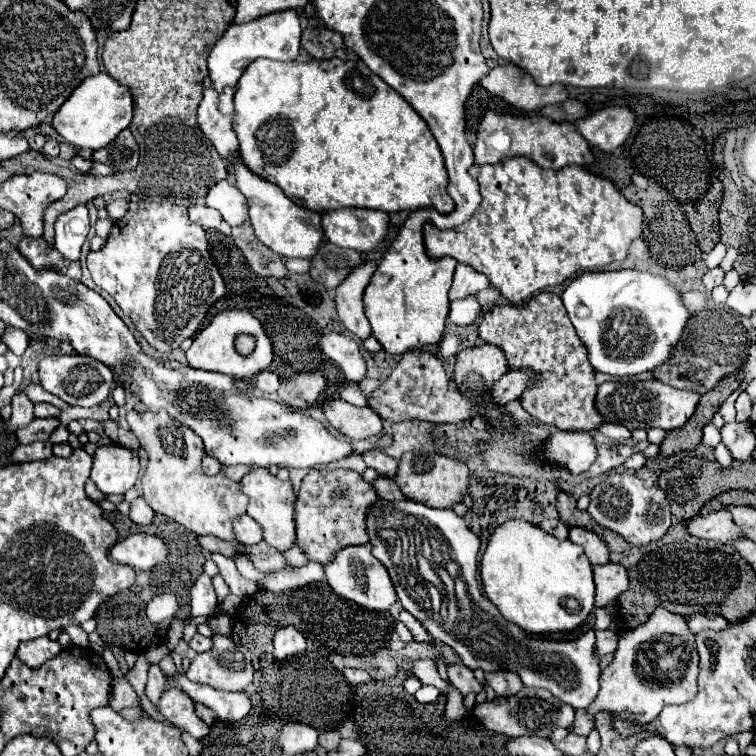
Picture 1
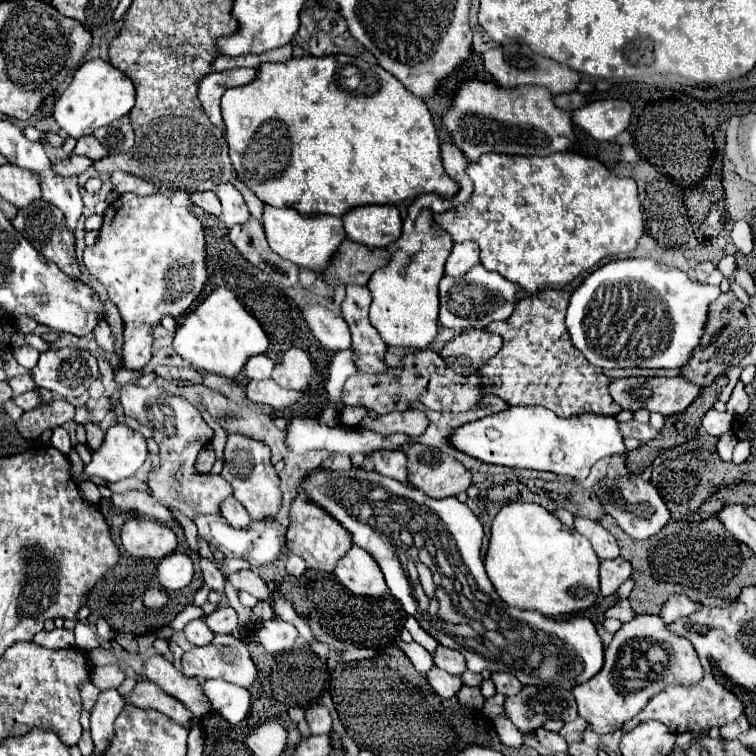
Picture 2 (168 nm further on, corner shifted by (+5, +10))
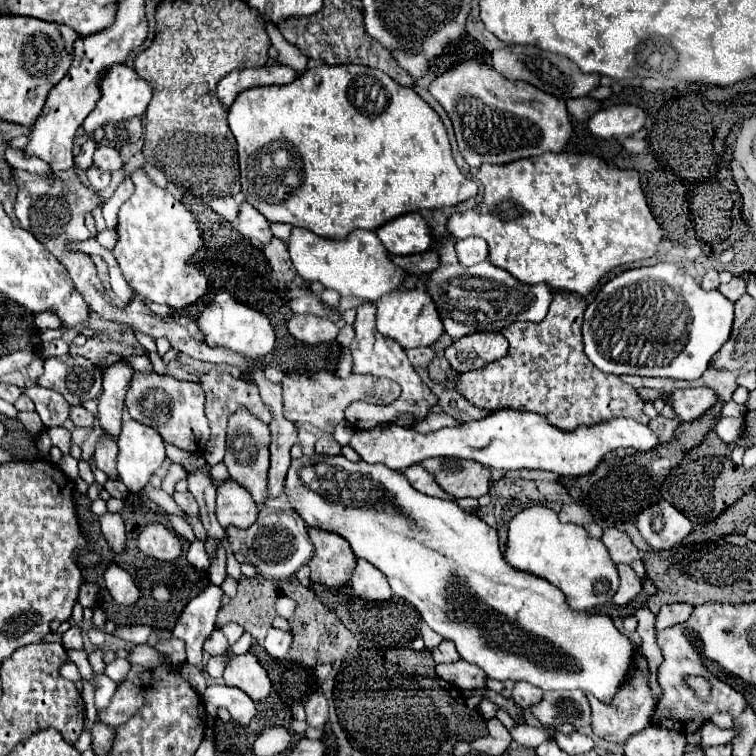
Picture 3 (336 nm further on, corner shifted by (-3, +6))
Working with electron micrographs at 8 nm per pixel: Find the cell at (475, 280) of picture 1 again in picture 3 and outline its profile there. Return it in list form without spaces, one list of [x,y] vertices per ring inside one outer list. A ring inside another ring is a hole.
[[[482,238],[458,240],[456,242],[456,254],[458,254],[458,262],[462,266],[472,266],[472,264],[484,262],[484,260],[488,260],[486,240],[482,240]]]

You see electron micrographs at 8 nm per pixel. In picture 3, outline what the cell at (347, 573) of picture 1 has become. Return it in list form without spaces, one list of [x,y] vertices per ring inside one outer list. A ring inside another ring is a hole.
[[[362,558],[356,564],[350,584],[352,584],[354,592],[364,600],[388,600],[392,594],[386,576]]]

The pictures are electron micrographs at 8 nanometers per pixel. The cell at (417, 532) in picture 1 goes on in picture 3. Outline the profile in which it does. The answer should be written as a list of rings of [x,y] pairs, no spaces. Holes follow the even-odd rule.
[[[302,456],[298,460],[292,460],[292,466],[288,470],[286,476],[286,488],[288,488],[288,500],[294,506],[294,510],[304,518],[304,522],[308,526],[316,526],[328,532],[336,532],[342,538],[346,538],[352,546],[352,552],[356,554],[356,558],[364,558],[368,562],[372,562],[380,572],[386,574],[392,592],[400,598],[404,598],[408,604],[412,604],[424,618],[424,622],[436,632],[440,634],[444,640],[452,640],[456,644],[458,654],[470,662],[480,666],[488,678],[494,680],[512,680],[512,682],[530,682],[542,690],[582,690],[582,692],[592,692],[596,698],[610,702],[610,698],[618,692],[618,688],[624,682],[624,676],[628,674],[630,666],[632,666],[632,652],[634,652],[634,644],[620,634],[612,620],[608,616],[602,614],[586,614],[586,612],[574,612],[566,606],[566,600],[562,598],[562,592],[556,586],[550,586],[548,582],[542,582],[542,578],[534,578],[532,574],[522,574],[518,570],[514,570],[510,564],[506,564],[506,560],[502,558],[500,546],[498,546],[498,534],[494,528],[490,528],[486,522],[482,522],[476,514],[464,512],[454,500],[442,500],[442,498],[434,498],[434,496],[424,496],[420,492],[416,492],[412,486],[408,486],[408,480],[400,474],[390,470],[388,466],[382,464],[368,464],[368,462],[350,462],[344,456]],[[302,468],[312,468],[314,470],[314,480],[304,482],[302,478]]]

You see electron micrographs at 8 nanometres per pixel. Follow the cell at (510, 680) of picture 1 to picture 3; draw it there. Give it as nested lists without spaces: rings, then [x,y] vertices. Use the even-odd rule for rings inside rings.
[[[516,682],[512,688],[512,700],[522,708],[530,708],[530,706],[538,704],[542,694],[544,692],[538,686],[528,684],[528,682]]]

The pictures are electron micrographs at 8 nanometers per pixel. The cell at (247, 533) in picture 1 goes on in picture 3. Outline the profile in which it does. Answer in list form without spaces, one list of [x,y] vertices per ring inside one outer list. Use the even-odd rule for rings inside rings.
[[[228,480],[222,486],[218,486],[216,496],[216,516],[218,522],[226,526],[238,526],[238,528],[250,528],[256,522],[258,506],[252,500],[252,496],[242,490],[236,482]]]

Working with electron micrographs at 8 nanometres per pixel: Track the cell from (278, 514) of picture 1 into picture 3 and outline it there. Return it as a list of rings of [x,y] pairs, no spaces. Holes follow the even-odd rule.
[[[238,410],[228,422],[228,440],[226,440],[226,456],[224,464],[228,466],[230,478],[246,488],[256,504],[264,504],[268,498],[268,468],[270,468],[270,430],[264,422],[248,414],[246,410]]]

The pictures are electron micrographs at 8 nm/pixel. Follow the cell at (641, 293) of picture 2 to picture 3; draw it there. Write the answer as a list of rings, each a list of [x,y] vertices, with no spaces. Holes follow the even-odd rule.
[[[676,264],[630,268],[608,280],[584,312],[584,352],[590,362],[608,374],[696,380],[708,368],[710,358],[728,340],[734,320],[734,304],[718,290],[704,290]]]

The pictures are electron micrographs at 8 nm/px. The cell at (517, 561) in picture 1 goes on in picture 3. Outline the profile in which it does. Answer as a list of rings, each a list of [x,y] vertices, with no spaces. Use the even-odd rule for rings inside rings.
[[[546,506],[524,508],[510,520],[504,558],[512,568],[554,584],[576,612],[606,604],[618,590],[618,572],[606,546],[582,526],[560,522],[558,514]]]

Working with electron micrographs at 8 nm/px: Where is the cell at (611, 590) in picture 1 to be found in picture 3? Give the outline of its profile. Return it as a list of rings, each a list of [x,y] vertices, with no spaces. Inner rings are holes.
[[[626,564],[618,566],[618,576],[620,576],[620,588],[612,600],[614,604],[628,604],[642,590],[642,582],[636,576],[636,572]]]

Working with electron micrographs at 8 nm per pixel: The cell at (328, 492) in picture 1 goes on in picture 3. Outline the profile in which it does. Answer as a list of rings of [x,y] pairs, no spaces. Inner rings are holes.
[[[314,526],[308,528],[310,540],[314,544],[314,558],[308,562],[312,574],[312,582],[320,582],[326,586],[342,586],[350,580],[354,566],[356,566],[356,556],[350,550],[350,544],[334,532],[318,530]]]

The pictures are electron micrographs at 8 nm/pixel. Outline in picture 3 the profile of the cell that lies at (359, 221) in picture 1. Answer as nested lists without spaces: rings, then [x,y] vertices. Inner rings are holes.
[[[402,214],[374,230],[390,254],[420,254],[432,246],[432,232],[418,214]]]

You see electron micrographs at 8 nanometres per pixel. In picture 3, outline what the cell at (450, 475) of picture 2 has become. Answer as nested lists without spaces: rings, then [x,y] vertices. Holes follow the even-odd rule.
[[[426,458],[424,470],[434,476],[438,486],[450,496],[478,498],[488,492],[490,470],[478,466],[478,462],[460,458]]]

